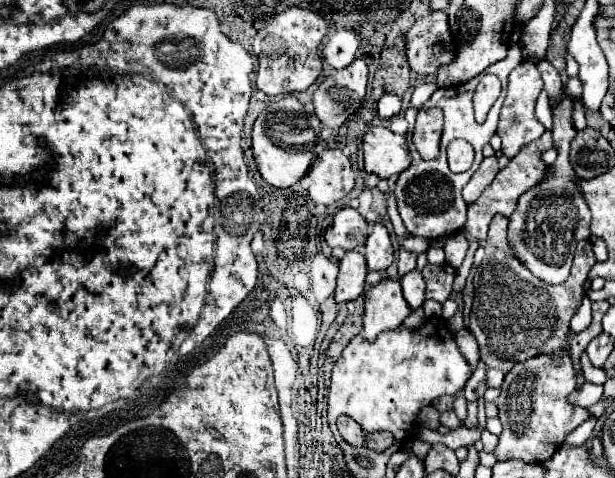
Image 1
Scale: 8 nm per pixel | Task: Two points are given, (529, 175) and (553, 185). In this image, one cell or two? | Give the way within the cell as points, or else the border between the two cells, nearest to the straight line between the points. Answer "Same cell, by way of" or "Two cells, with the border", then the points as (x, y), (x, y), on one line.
Two cells, with the border (510, 217), (516, 209), (518, 198), (545, 179), (548, 167)

